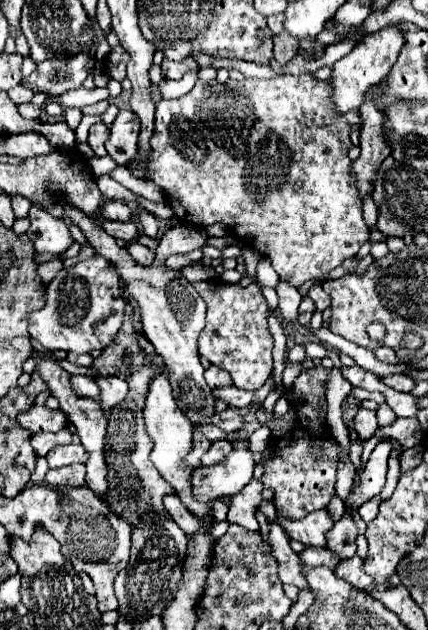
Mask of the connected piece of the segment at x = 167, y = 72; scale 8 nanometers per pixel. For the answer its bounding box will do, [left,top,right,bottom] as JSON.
[162,58,198,80]

